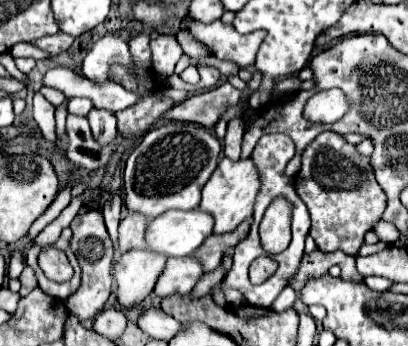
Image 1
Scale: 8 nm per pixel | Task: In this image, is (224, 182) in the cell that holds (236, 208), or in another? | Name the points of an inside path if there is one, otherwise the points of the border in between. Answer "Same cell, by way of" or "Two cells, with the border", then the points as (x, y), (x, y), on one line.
Same cell, by way of (217, 200)

